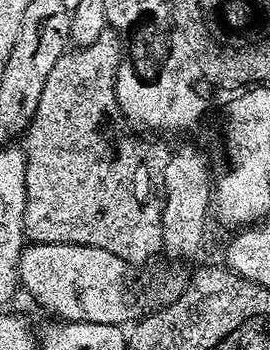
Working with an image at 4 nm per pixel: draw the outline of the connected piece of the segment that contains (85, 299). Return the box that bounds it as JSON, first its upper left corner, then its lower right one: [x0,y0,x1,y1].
[18,241,188,326]

